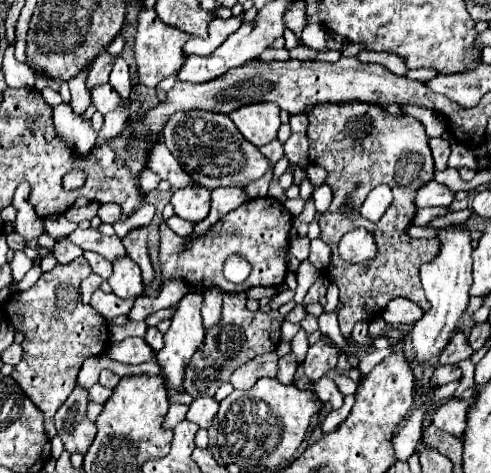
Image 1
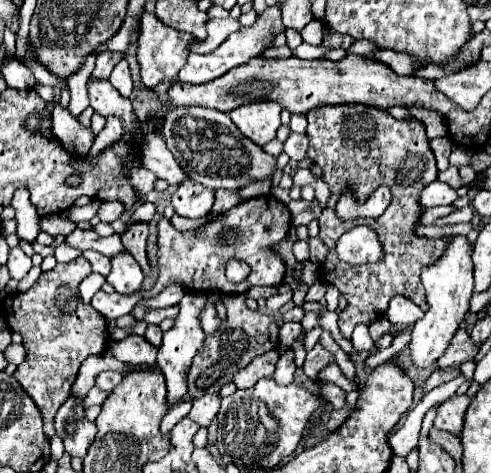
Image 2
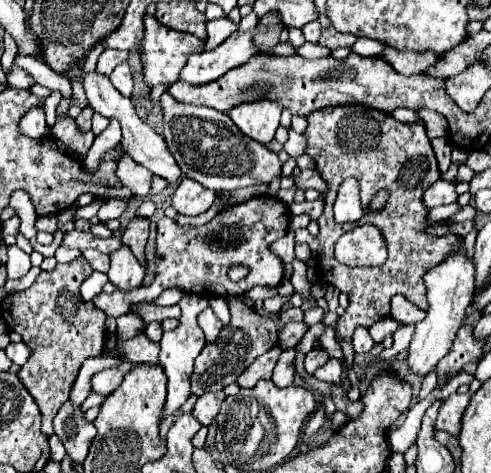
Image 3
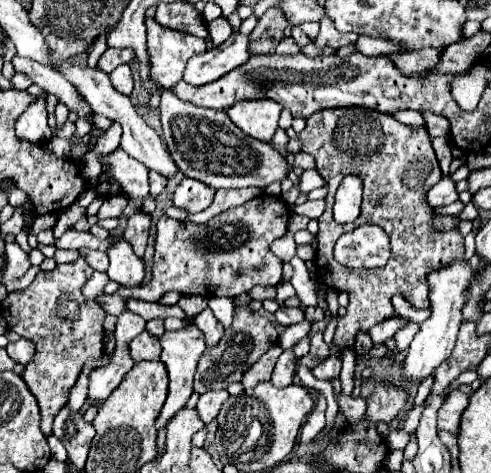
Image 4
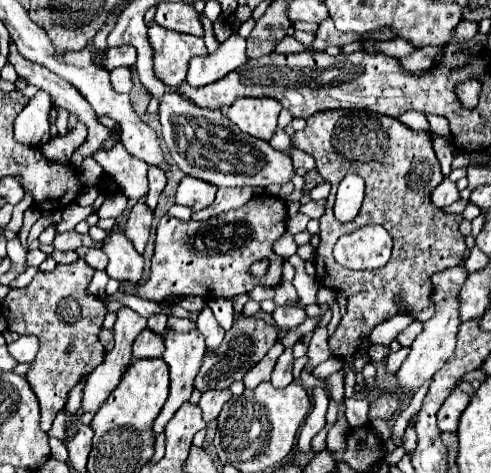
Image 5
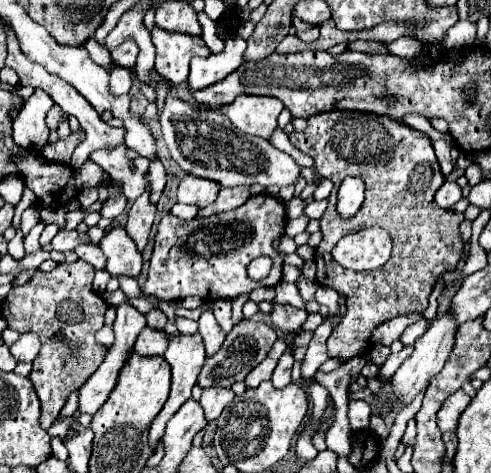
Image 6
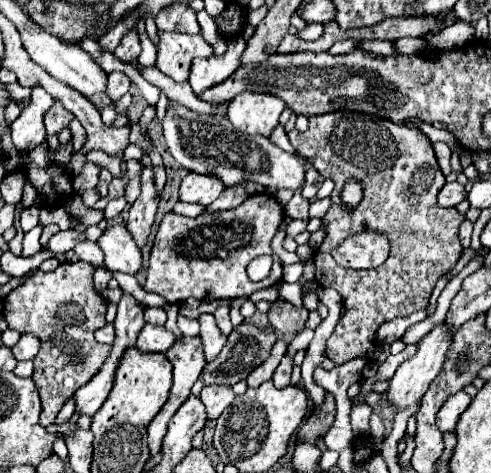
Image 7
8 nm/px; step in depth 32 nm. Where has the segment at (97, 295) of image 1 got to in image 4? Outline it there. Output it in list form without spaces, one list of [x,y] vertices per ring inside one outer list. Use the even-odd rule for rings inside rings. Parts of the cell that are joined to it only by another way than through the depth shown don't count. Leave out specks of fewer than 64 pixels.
[[[256,196],[244,206],[226,210],[206,224],[180,222],[168,216],[158,220],[156,254],[152,266],[152,280],[144,286],[136,286],[132,292],[116,292],[112,296],[102,294],[96,298],[100,306],[118,316],[124,308],[124,298],[138,298],[146,302],[158,302],[168,292],[198,294],[198,296],[226,296],[250,292],[254,286],[276,286],[282,280],[282,260],[272,254],[270,244],[284,236],[288,224],[288,208],[274,196]]]

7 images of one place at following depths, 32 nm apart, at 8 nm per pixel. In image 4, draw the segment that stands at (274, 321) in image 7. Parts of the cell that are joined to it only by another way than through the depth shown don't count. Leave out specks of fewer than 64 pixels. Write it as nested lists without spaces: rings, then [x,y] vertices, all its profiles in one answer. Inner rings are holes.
[[[280,306],[274,316],[276,316],[276,322],[280,326],[284,326],[284,328],[288,328],[292,324],[298,324],[298,322],[302,322],[306,318],[302,308],[286,308],[286,306]]]

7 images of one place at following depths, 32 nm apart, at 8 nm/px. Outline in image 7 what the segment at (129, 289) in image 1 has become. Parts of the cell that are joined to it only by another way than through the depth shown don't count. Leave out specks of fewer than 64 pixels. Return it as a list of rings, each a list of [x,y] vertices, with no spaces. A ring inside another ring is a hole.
[[[112,224],[98,238],[98,246],[104,252],[104,266],[126,274],[136,274],[142,264],[140,248],[132,240],[132,234],[124,224]]]

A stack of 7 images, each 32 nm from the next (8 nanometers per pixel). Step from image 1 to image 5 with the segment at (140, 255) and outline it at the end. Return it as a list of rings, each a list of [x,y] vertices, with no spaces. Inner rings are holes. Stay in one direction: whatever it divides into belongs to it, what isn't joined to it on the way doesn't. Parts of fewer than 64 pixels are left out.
[[[142,196],[142,198],[134,204],[134,208],[130,210],[128,222],[126,222],[126,228],[124,228],[124,234],[128,236],[128,240],[132,240],[134,248],[136,248],[140,254],[142,254],[144,248],[146,248],[152,218],[154,218],[154,210],[148,208],[146,196]]]

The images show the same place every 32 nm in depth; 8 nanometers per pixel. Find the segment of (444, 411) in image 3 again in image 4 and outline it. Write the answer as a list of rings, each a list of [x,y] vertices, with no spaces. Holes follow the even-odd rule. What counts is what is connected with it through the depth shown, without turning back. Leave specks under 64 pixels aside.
[[[458,388],[452,390],[448,394],[448,398],[444,400],[442,408],[438,410],[438,430],[446,430],[452,434],[458,434],[458,426],[460,426],[460,416],[468,406],[470,396],[462,394]]]

